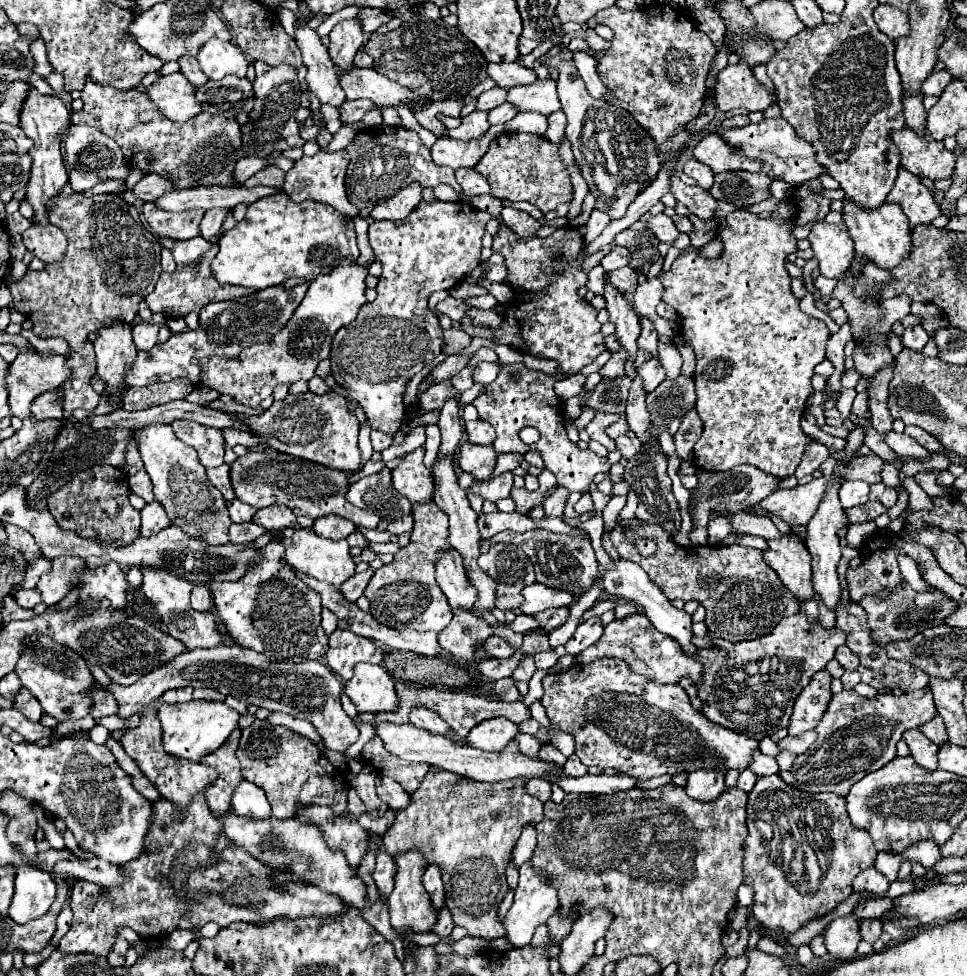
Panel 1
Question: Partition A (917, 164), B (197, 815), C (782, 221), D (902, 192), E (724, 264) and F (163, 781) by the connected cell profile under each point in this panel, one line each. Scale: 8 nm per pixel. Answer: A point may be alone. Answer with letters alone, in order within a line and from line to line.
A
B
C E
D
F

